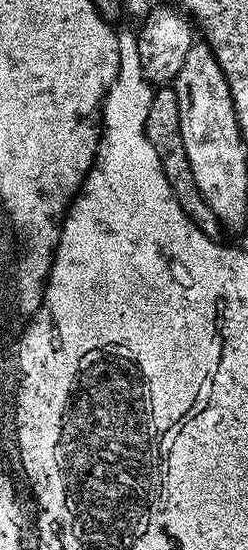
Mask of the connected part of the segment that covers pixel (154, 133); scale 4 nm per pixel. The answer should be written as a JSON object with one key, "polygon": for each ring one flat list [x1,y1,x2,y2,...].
{"polygon":[[159,87,152,92,149,115,145,115,143,120,143,136,149,139,151,152,157,155,159,169,165,171,167,186,173,191,175,201,181,207,183,216,188,217,191,224,196,225,199,232,204,233,209,239,218,238,221,226,213,215,209,203,205,203,201,191,197,191,197,183,193,179,193,167,189,167,189,155,185,155,185,143,181,139,179,108,174,88]]}

